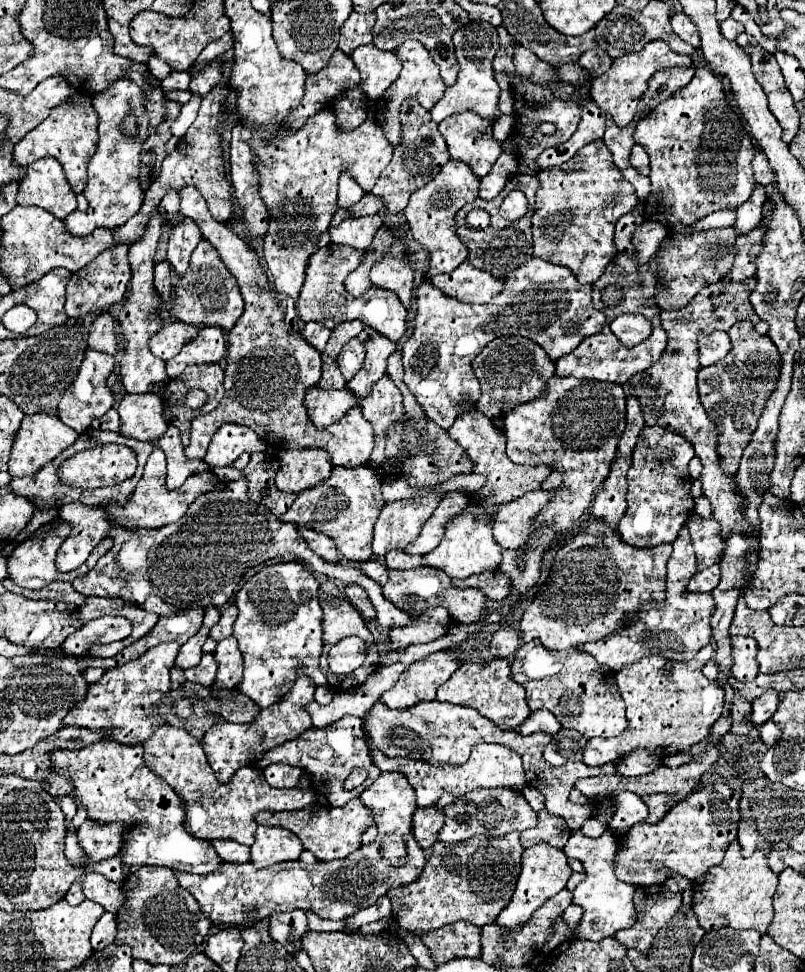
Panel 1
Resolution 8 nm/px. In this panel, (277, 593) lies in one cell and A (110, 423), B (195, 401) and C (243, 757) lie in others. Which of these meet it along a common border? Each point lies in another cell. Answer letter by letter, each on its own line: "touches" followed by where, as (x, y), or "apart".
A: apart
B: apart
C: touches (283, 694)

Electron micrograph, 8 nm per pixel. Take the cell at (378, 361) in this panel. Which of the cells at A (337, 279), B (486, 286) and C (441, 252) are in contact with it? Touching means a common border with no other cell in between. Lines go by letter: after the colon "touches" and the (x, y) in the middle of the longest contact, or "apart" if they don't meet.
A: touches (380, 333)
B: apart
C: apart

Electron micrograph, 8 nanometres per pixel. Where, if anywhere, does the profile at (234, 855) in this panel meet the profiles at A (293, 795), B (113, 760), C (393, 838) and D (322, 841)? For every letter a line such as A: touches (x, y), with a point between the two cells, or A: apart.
A: touches (231, 840)
B: touches (216, 851)
C: touches (236, 863)
D: apart

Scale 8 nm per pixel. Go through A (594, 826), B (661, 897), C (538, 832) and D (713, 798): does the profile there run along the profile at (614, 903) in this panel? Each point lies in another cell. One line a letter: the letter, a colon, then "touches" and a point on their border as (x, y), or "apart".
A: touches (589, 836)
B: touches (636, 914)
C: touches (567, 840)
D: touches (612, 866)

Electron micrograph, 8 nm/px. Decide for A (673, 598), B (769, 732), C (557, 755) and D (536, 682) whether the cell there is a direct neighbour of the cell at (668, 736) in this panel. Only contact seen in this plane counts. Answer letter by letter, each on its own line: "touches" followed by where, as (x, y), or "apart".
A: touches (665, 657)
B: apart
C: touches (584, 749)
D: touches (624, 713)

